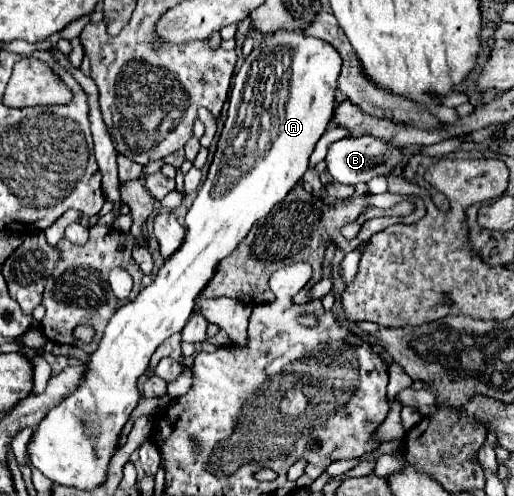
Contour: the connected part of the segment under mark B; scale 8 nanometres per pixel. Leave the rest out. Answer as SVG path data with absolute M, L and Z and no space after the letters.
M371 134L363 136L349 136L339 142L335 142L329 148L329 154L325 158L327 170L333 176L335 182L341 184L359 184L359 182L369 182L375 176L389 176L401 162L403 162L403 148L393 146L391 142L385 142L381 138L375 138Z

